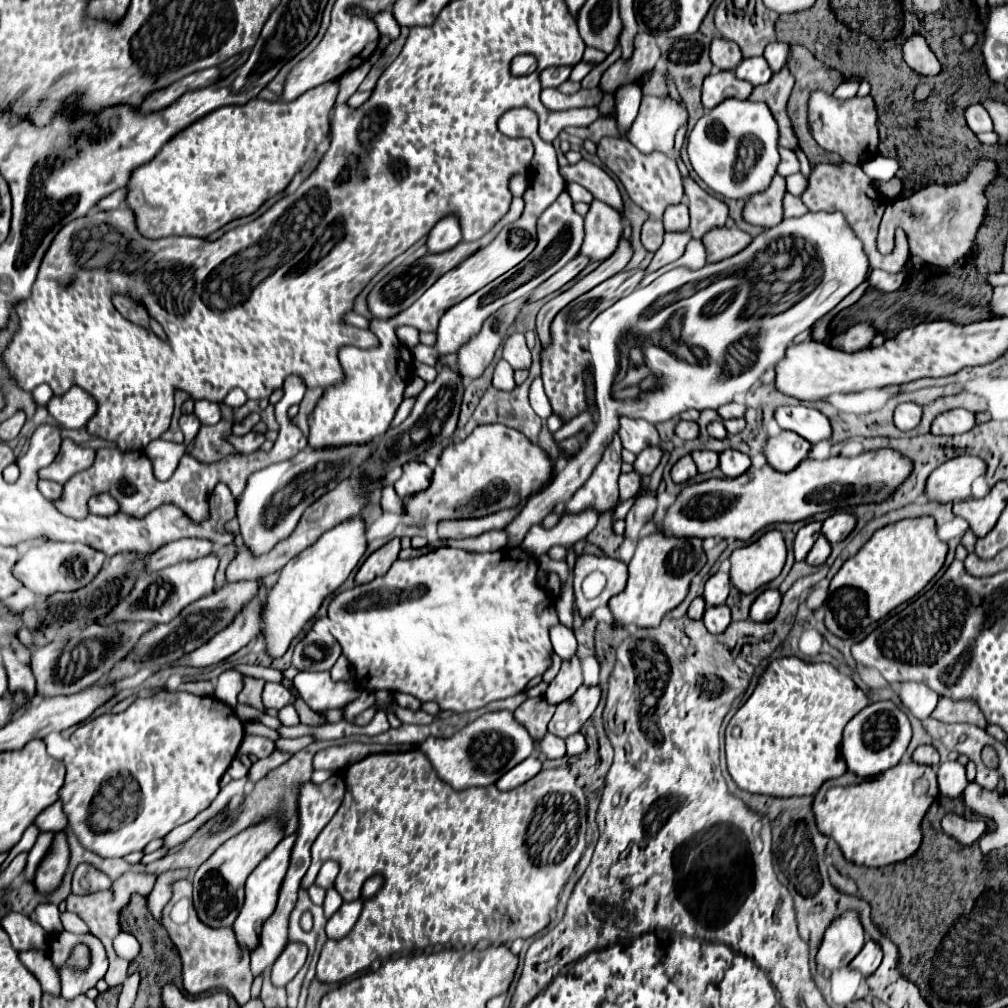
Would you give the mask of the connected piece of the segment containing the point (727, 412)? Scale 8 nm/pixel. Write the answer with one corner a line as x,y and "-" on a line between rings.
732,402
732,404
726,404
722,408
718,408
718,414
728,420
728,418
744,418
746,416
746,404
740,404
740,402

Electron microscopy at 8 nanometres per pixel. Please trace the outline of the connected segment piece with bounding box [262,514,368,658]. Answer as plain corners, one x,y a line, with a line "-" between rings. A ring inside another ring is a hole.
358,514
354,518
344,520
340,526
328,530
314,546
304,550
300,556
292,558
276,582
276,586
268,592
266,604
264,604
264,636
268,642
270,656
278,658
282,656
292,638
308,624
314,614
318,612
322,600
338,590
338,586
350,576
350,572
358,566
360,558
366,554
368,540
366,540
366,522

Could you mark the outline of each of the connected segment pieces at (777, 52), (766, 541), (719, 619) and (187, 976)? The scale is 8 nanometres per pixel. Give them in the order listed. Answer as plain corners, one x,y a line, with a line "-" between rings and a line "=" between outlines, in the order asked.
774,42
774,44
766,46
764,58
770,64
772,72
780,72
782,68
788,66
788,56
790,56
788,52
790,52
790,46
784,44
784,42
=
768,530
756,542
742,546
730,556
730,580
740,592
754,592
772,582
784,568
786,542
780,530
=
722,604
722,606
712,606
712,608
706,608
702,620
704,620
708,632
720,634
720,632
724,632
724,630
728,628
728,624
732,622
732,612
730,612
730,608
728,608
726,604
=
182,879
174,883
172,902
168,902
163,910
162,924
180,950
184,988
190,994
224,988
240,1006
248,1002
250,986
254,980
250,972
250,952
246,948
240,948
232,928
212,928
198,918
193,905
193,885
190,880

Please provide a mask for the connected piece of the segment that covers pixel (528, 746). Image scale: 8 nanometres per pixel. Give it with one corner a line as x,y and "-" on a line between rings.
500,710
480,716
452,738
428,738
422,742
420,750
428,756
444,782
448,782
454,790
466,790
472,786
494,784
502,774
534,752
534,740
528,730
524,730
524,726
512,718
512,712

